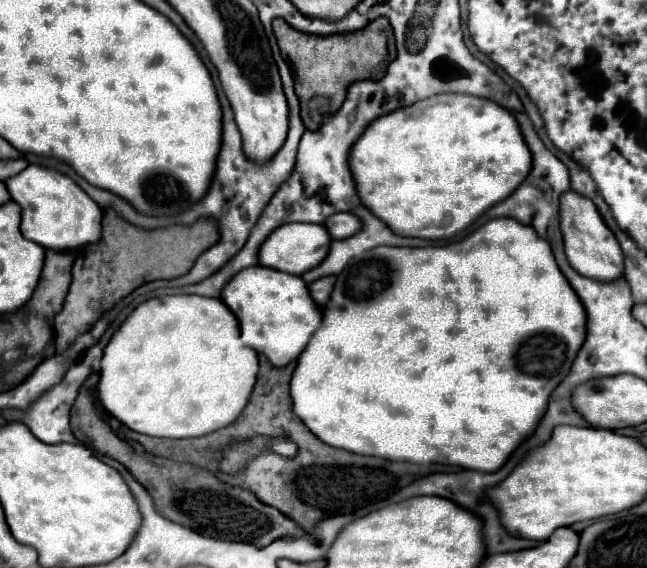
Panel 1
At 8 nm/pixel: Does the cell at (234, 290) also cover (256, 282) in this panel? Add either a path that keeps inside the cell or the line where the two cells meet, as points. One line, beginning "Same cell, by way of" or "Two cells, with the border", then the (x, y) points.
Same cell, by way of (244, 288)

